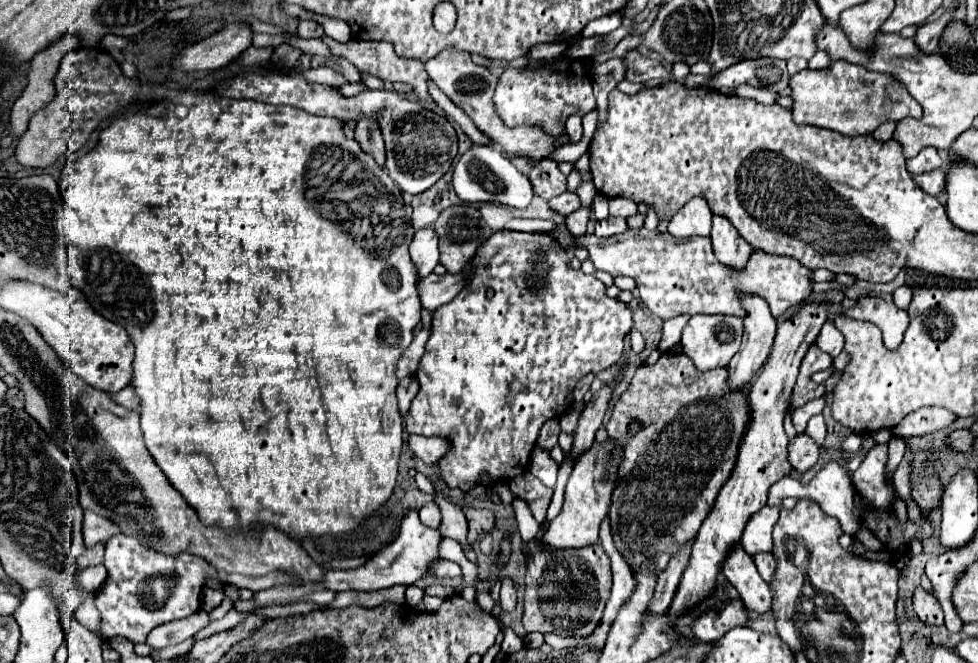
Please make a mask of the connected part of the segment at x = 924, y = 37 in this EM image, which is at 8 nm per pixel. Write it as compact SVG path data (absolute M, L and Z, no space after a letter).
M954 1L954 5L952 5L952 11L946 11L946 13L942 13L936 21L932 21L932 23L926 23L926 25L922 25L920 29L918 29L918 33L916 33L916 45L924 51L924 53L934 53L936 49L938 49L938 41L940 41L940 35L942 35L942 31L944 31L944 27L952 21L952 17L954 17L954 9L958 7L958 3Z

